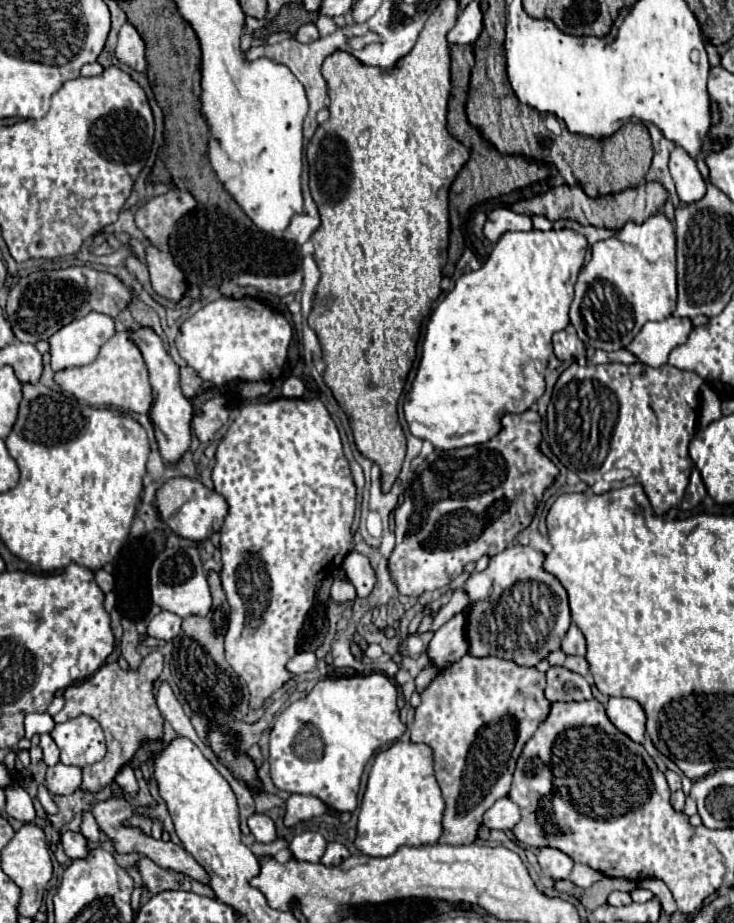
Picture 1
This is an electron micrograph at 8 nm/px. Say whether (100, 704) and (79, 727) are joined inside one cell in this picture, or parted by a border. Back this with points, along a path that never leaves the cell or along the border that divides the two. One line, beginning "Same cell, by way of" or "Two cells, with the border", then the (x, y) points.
Two cells, with the border (56, 723), (64, 723), (78, 716), (86, 715), (95, 718), (103, 728), (105, 741), (107, 741), (106, 756), (100, 762), (84, 766), (82, 769)

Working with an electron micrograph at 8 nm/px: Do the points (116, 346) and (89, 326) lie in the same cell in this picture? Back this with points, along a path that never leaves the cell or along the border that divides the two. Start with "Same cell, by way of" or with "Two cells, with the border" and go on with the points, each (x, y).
Two cells, with the border (55, 373), (66, 368), (87, 366), (95, 362), (102, 346), (115, 334), (117, 329)

